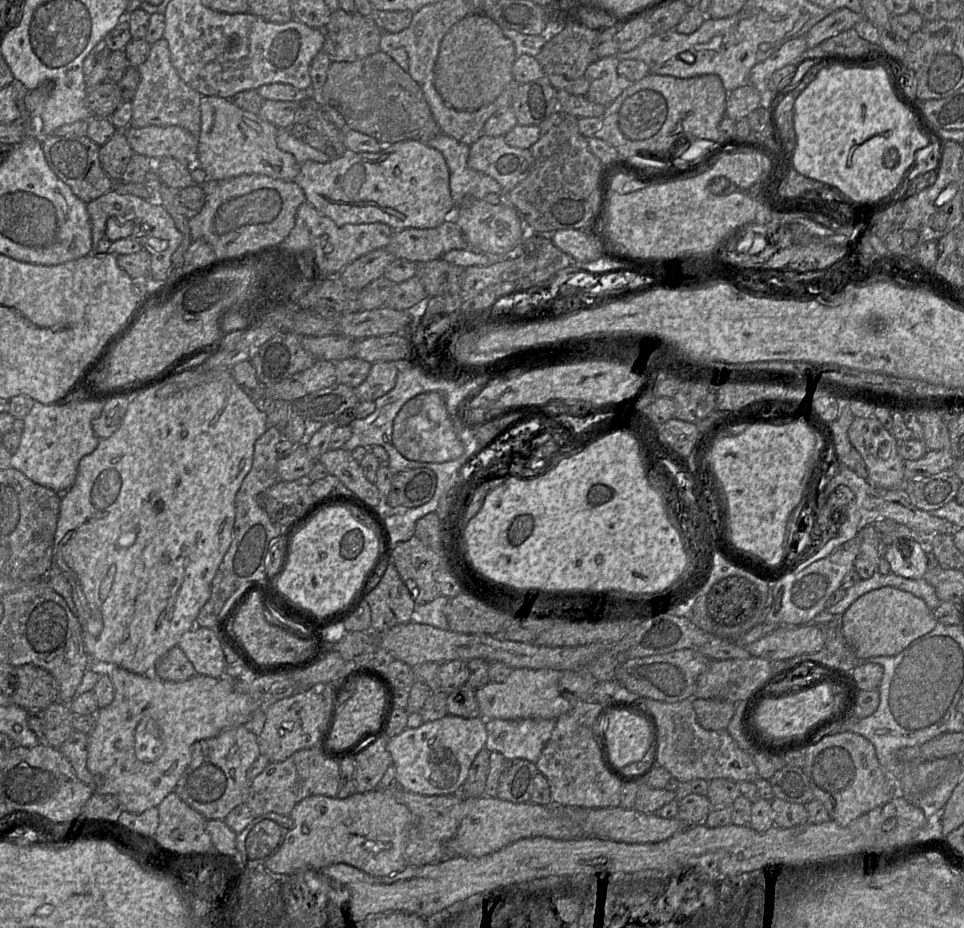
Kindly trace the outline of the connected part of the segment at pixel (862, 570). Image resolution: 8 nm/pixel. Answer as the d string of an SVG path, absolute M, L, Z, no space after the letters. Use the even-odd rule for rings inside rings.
M867 525L860 530L860 550L854 561L854 569L861 579L871 578L877 570L883 575L891 573L884 557L881 534L874 525Z

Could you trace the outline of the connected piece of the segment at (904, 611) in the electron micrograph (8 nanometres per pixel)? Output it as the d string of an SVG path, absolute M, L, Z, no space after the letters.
M894 587L874 589L859 597L841 615L842 633L859 660L895 656L916 639L931 632L938 621L925 601Z

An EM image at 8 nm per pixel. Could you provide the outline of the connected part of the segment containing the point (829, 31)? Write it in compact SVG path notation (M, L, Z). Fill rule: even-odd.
M848 9L836 10L816 23L805 34L807 47L816 47L826 39L852 29L862 20L864 20L863 14L856 14Z

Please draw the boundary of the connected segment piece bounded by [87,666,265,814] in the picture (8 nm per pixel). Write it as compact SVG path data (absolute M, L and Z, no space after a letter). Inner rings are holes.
M118 666L110 667L108 675L114 687L114 699L108 706L98 710L95 715L94 730L87 735L87 768L95 777L94 793L115 795L123 805L123 811L134 814L140 814L147 809L157 807L168 794L174 791L179 778L191 761L191 747L195 742L215 737L226 729L244 725L258 708L265 707L260 706L252 697L237 691L234 681L227 677L212 678L195 674L185 681L171 682L160 680L151 674L135 674Z

